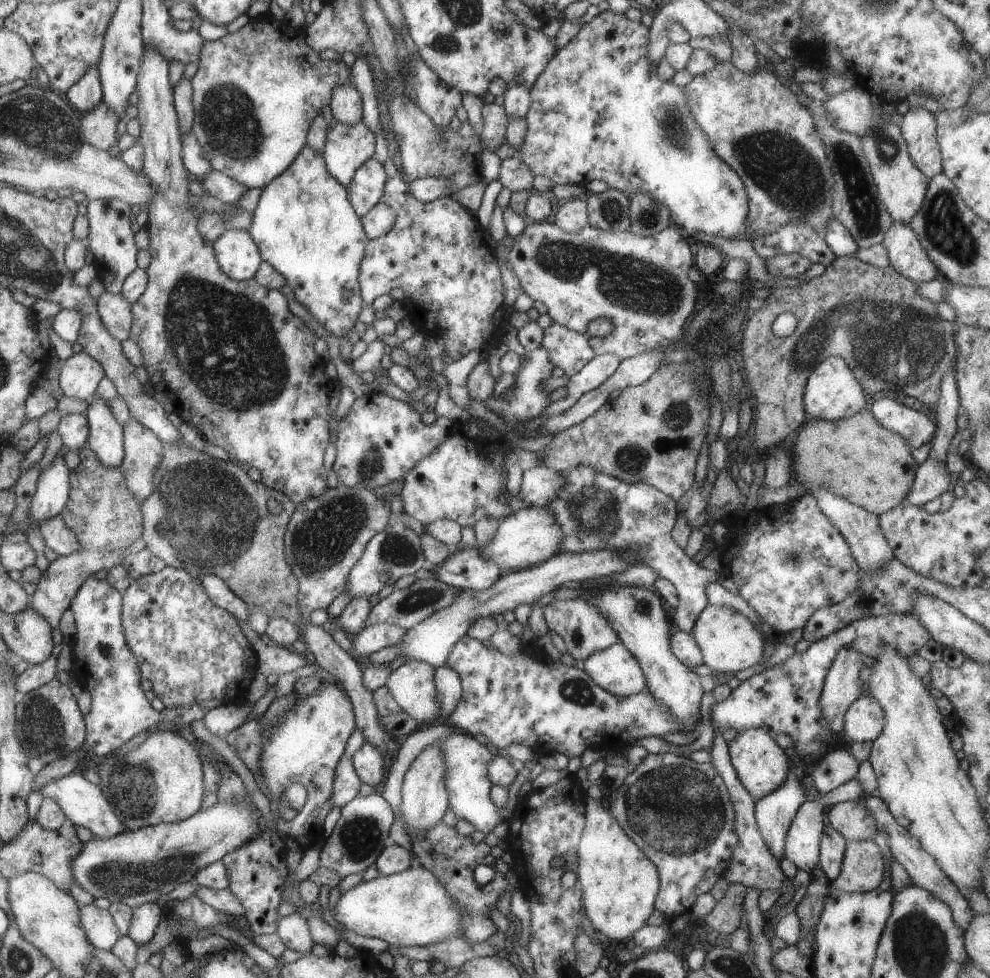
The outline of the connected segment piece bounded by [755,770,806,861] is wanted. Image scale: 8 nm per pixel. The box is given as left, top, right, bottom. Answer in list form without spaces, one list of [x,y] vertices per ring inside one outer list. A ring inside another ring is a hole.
[[[790,770],[780,788],[755,801],[758,829],[764,843],[778,861],[785,858],[786,832],[790,830],[798,808],[806,801],[804,791],[800,780]]]

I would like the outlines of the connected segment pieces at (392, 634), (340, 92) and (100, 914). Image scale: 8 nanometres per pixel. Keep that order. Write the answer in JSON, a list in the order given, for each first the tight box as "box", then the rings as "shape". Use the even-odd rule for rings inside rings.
[{"box":[348,623,406,660],"shape":[[[376,623],[352,636],[354,654],[348,652],[354,660],[356,656],[369,656],[385,647],[394,647],[402,642],[406,629],[388,623]]]},{"box":[332,84,363,125],"shape":[[[343,84],[332,90],[332,115],[342,124],[354,125],[363,119],[363,101],[354,84]]]},{"box":[78,904,120,951],"shape":[[[93,904],[78,906],[80,922],[86,932],[88,942],[99,950],[112,951],[112,946],[120,940],[120,932],[108,910],[97,908]]]}]

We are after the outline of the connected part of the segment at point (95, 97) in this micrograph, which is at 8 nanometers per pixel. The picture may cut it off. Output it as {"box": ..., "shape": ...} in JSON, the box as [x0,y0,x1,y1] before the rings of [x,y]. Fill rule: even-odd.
{"box":[64,66,103,116],"shape":[[[97,66],[90,68],[82,79],[64,94],[70,106],[82,116],[94,110],[103,101],[103,90]]]}

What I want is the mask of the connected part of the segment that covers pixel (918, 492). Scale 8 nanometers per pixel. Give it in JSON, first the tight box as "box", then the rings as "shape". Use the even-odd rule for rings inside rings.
{"box":[903,458,950,506],"shape":[[[934,458],[922,462],[917,468],[912,490],[908,492],[903,502],[904,506],[923,506],[947,492],[950,485],[950,472],[946,465],[947,462],[942,464]]]}

